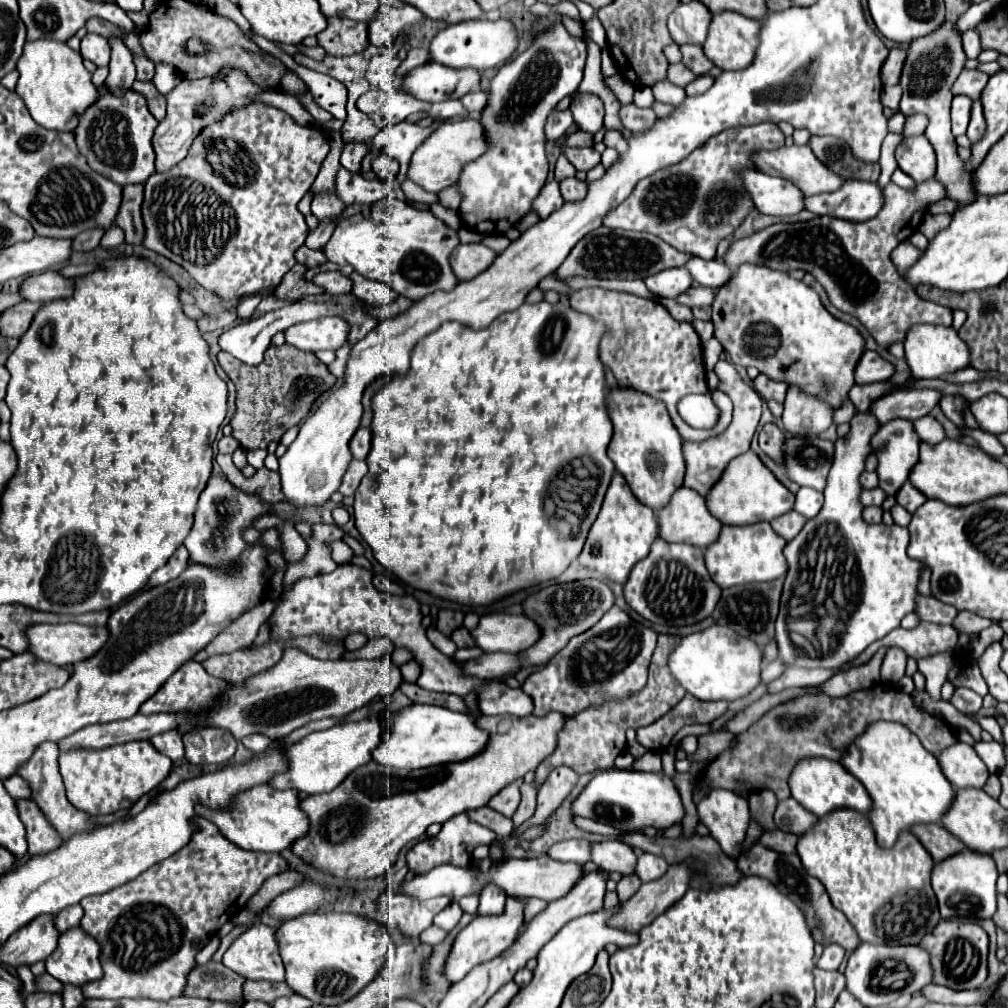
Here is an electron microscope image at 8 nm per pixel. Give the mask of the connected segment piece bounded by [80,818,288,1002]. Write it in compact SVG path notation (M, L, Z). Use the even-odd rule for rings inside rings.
M196 818L194 822L198 830L188 846L138 878L80 902L84 908L82 930L104 948L100 954L104 978L82 986L88 998L152 998L166 1002L182 996L188 974L196 968L196 954L232 918L236 906L240 904L242 910L266 878L288 870L280 854L240 850L210 820Z

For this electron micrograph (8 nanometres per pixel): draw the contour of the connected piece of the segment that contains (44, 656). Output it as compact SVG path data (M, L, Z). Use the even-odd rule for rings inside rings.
M78 622L44 624L44 626L32 626L32 630L28 630L28 642L30 642L28 650L44 662L64 666L64 664L76 664L80 660L94 656L106 644L108 638L110 638L110 632L106 626L88 626Z

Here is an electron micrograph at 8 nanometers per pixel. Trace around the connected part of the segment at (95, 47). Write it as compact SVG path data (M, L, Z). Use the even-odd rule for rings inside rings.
M86 34L82 38L82 58L94 62L96 66L108 66L110 62L110 44L106 38L100 38L98 34Z

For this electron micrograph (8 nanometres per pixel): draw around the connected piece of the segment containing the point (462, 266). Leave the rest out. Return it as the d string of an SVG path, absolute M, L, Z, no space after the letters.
M460 244L450 256L450 264L458 280L472 280L472 276L486 270L494 258L496 252L484 244Z

